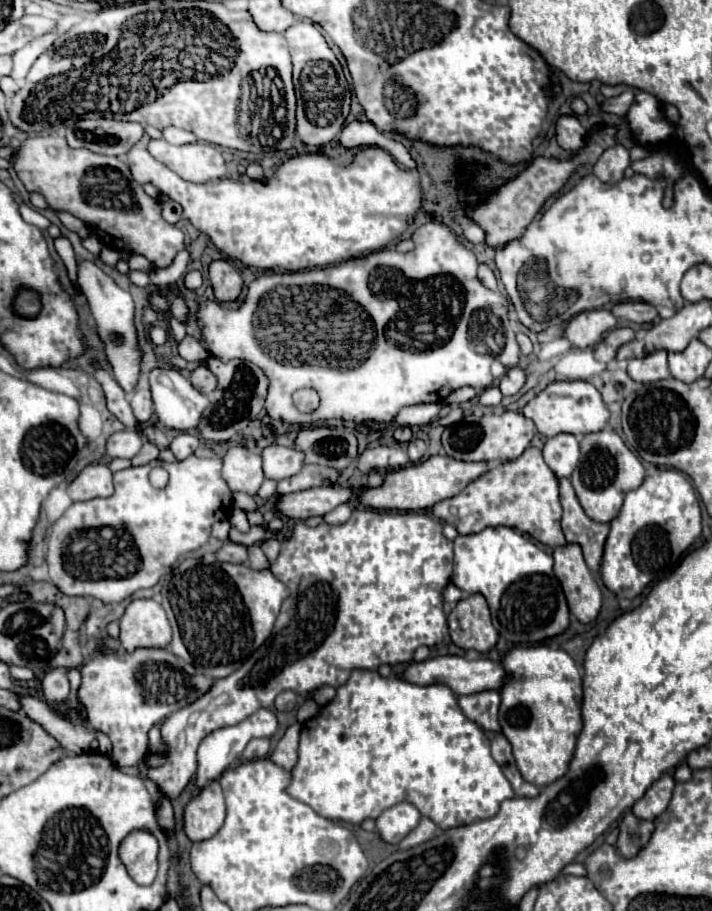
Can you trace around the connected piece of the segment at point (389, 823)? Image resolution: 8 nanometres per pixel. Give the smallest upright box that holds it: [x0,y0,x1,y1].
[377,802,421,844]

